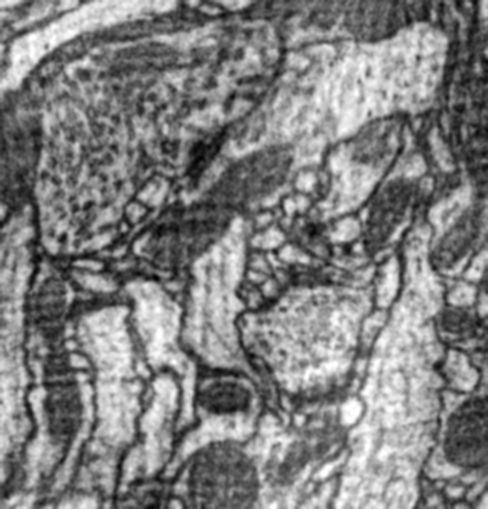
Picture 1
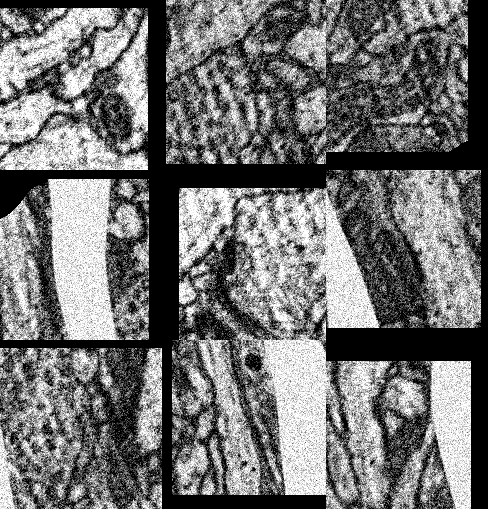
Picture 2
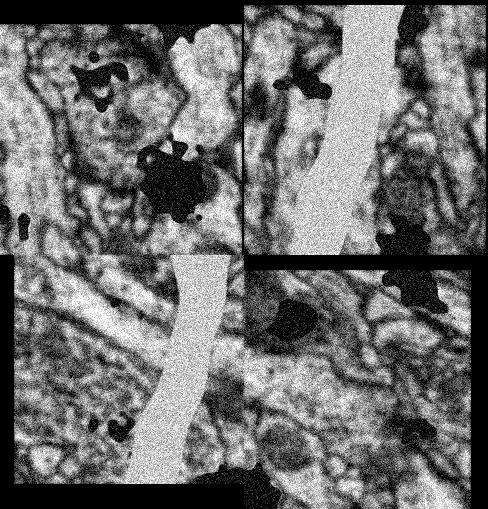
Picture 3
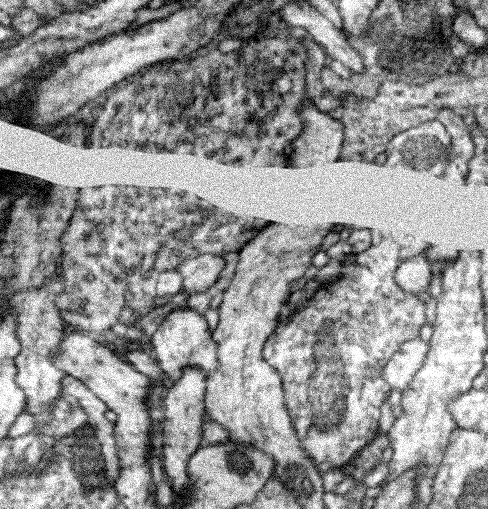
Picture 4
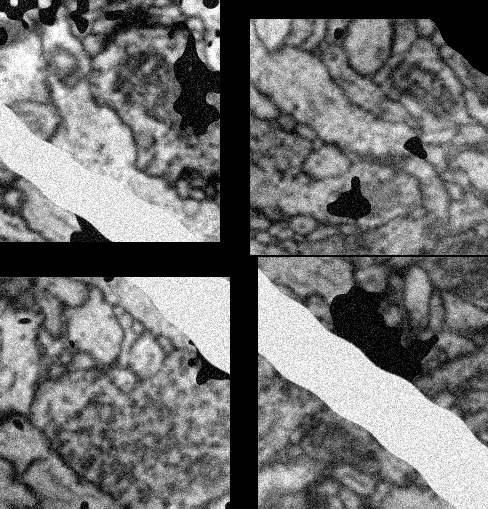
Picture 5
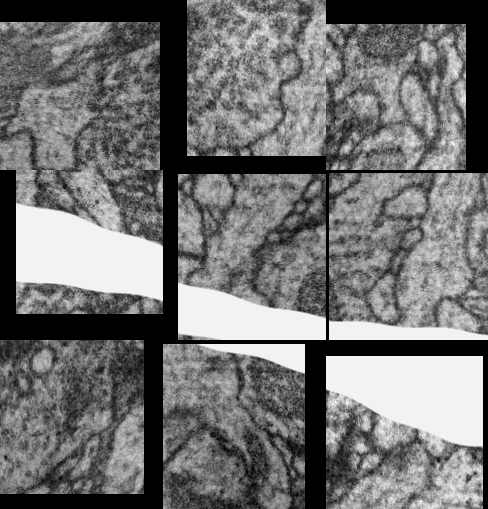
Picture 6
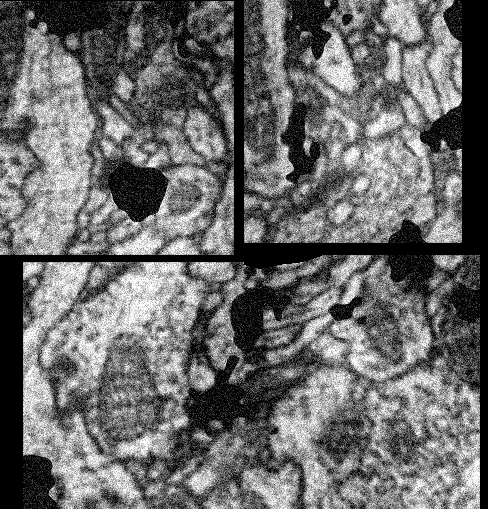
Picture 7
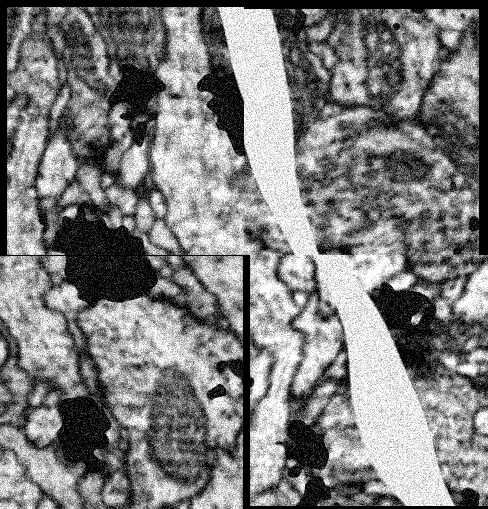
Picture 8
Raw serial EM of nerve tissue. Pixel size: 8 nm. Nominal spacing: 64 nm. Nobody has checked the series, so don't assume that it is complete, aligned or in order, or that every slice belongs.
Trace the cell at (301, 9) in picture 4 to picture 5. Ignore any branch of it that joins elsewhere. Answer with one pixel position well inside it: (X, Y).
(417, 288)

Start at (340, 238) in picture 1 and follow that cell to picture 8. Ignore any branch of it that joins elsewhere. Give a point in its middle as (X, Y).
(72, 296)

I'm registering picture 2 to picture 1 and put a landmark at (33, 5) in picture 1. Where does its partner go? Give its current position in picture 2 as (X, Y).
(194, 377)

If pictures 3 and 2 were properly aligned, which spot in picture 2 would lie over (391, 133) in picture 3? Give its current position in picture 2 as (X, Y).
(9, 32)

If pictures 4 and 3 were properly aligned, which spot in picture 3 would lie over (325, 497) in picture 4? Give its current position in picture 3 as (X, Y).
(125, 226)

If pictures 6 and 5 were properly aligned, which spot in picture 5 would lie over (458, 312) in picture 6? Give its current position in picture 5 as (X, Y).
(281, 36)

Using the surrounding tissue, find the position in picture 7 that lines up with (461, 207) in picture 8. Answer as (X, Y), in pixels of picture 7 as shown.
(366, 490)

